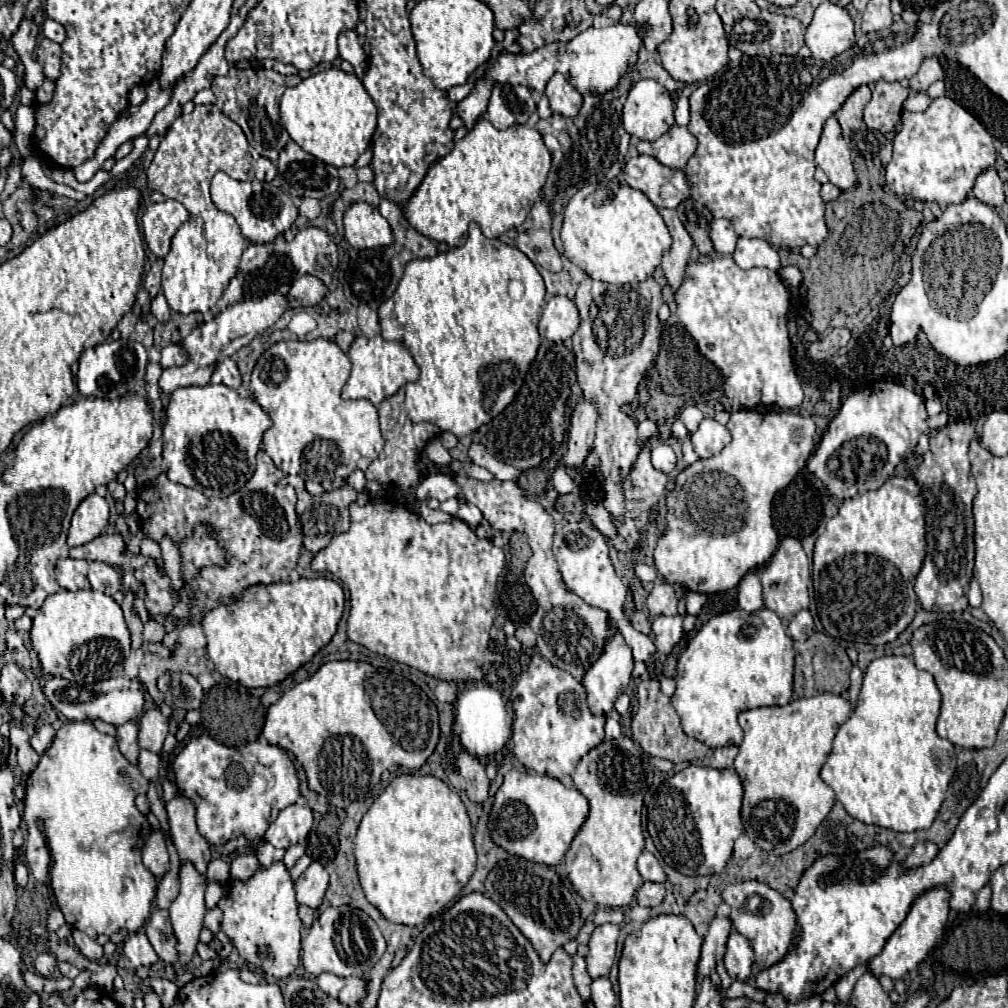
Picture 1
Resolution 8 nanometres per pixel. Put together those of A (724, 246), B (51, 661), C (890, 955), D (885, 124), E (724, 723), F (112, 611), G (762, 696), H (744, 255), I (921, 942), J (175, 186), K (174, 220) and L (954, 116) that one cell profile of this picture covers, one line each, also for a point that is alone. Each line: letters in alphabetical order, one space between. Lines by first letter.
A
B F
C I
D
E G
H
J
K
L

